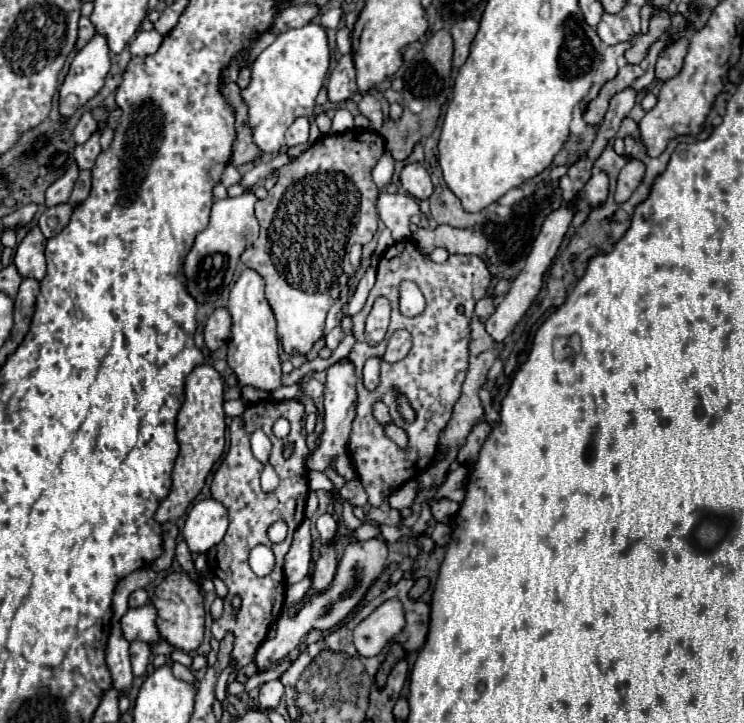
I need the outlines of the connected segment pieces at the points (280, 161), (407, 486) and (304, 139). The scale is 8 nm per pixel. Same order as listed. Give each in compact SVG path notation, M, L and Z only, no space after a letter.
M280 153L280 155L276 155L276 157L268 157L268 159L260 159L260 161L256 161L256 165L240 179L240 185L244 187L244 189L252 189L260 179L264 179L264 177L268 177L270 173L274 173L276 169L280 169L280 167L284 167L286 163L290 163L292 159L286 155L286 153Z
M412 479L408 483L404 483L400 489L396 489L392 495L390 495L390 505L396 507L396 509L404 509L404 507L412 507L414 505L414 499L416 499L416 493L418 493L418 479Z
M298 117L286 131L286 145L294 147L300 143L308 143L308 131L310 131L308 117Z

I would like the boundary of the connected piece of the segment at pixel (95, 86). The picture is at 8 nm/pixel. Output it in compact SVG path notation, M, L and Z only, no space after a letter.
M94 35L70 63L70 71L60 87L60 113L68 119L78 107L92 99L104 85L110 69L110 49L104 35Z

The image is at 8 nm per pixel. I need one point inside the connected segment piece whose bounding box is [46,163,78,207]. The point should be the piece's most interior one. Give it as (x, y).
(59, 191)

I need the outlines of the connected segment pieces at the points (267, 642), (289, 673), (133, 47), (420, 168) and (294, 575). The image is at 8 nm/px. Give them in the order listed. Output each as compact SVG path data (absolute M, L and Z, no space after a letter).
M380 539L348 543L346 549L344 549L342 559L338 563L336 575L334 575L332 583L328 585L328 589L322 591L322 593L314 593L310 599L306 599L300 605L300 609L294 613L294 617L288 613L288 609L282 611L280 619L276 621L276 635L272 639L264 639L262 645L256 651L258 671L264 671L272 663L286 657L294 647L300 645L300 641L306 633L310 633L314 629L328 631L328 629L336 627L340 621L344 621L348 617L348 613L366 597L368 589L378 581L378 577L384 569L386 557L388 557L388 549L386 549L386 543L382 543Z
M302 651L302 653L300 653L300 657L298 657L298 659L296 659L296 661L294 661L294 663L292 663L292 665L290 665L286 671L284 671L284 675L280 677L280 681L284 683L284 687L288 689L288 693L290 693L290 689L294 687L296 679L300 677L302 669L304 669L304 667L310 663L310 659L312 659L312 657L310 657L306 651Z
M152 29L152 31L140 31L132 41L130 41L130 53L132 55L140 55L140 57L146 57L146 55L152 55L158 51L158 47L162 45L162 35Z
M406 163L400 173L402 189L416 199L428 199L432 195L432 181L422 163Z
M304 519L294 533L294 541L290 551L284 557L284 577L286 583L292 585L292 579L300 579L300 575L308 573L312 559L312 541L310 541L310 519Z

